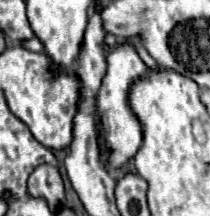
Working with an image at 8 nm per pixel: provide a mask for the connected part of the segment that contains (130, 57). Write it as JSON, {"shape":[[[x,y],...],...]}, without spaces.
{"shape":[[[130,38],[120,40],[116,46],[112,46],[106,54],[106,60],[108,60],[108,72],[104,74],[104,80],[102,80],[102,86],[98,92],[98,112],[100,112],[102,132],[104,132],[104,144],[108,148],[112,148],[112,154],[110,154],[106,168],[118,168],[124,162],[128,162],[128,158],[132,158],[142,144],[144,130],[142,130],[138,116],[130,108],[128,96],[130,96],[132,84],[136,80],[140,80],[140,76],[146,72],[146,64],[138,56],[136,44]]]}

